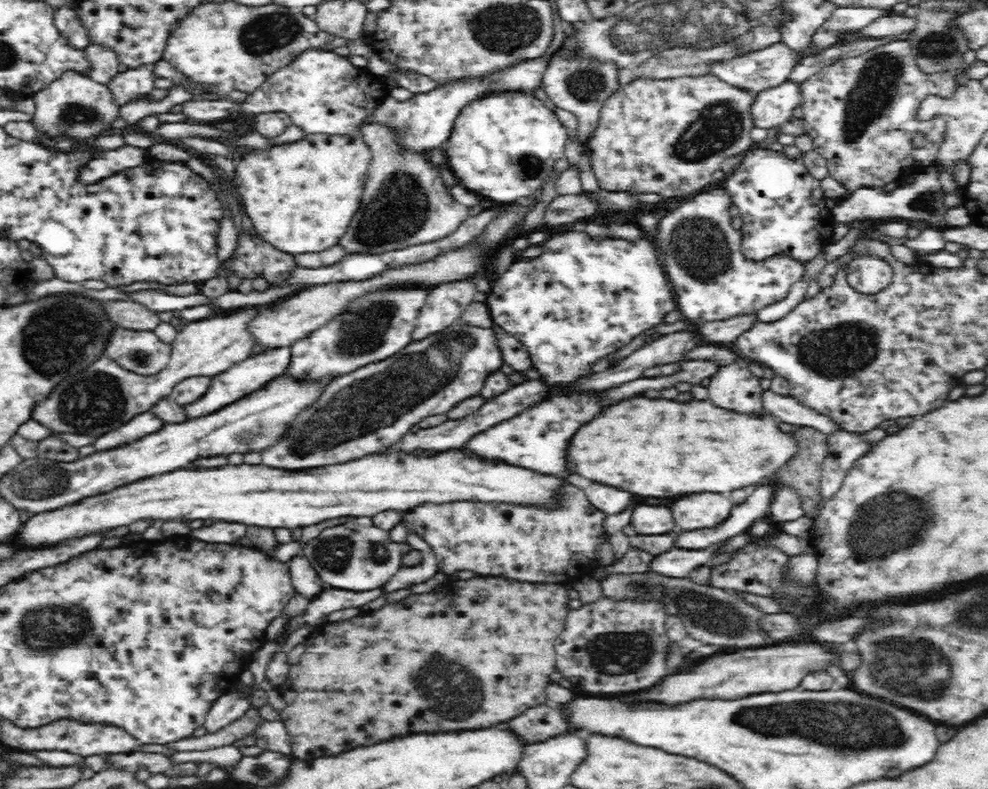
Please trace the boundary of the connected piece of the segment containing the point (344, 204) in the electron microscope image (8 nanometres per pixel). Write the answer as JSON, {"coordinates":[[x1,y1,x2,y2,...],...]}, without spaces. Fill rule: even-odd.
{"coordinates":[[306,134,294,144,252,150,234,168,234,186,258,236,288,254,322,252,342,236,360,208,372,150,364,136]]}

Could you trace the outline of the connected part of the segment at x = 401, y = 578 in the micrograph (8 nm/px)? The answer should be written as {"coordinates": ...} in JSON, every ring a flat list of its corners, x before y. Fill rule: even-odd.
{"coordinates":[[409,530,407,542,414,548,420,551,422,562,416,566,402,567,394,576,392,580,386,582,382,586,382,593,390,594,396,590,409,589,413,584,420,584,430,580,438,572,437,560,430,545,416,532]]}

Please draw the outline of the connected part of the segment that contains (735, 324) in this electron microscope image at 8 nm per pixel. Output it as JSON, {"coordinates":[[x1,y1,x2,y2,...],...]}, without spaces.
{"coordinates":[[755,315,736,316,724,322,706,322,698,328,698,334,708,344,732,344,736,336,750,328,750,320,755,320]]}

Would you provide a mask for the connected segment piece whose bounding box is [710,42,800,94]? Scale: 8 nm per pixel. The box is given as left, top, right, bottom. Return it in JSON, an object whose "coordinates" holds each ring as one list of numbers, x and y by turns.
{"coordinates":[[778,42,760,50,750,51,740,57,716,62,710,69,712,69,712,75,724,80,730,86,757,94,762,90,774,88,774,86,780,86,780,84,786,82,788,74,798,64,798,60,800,58,795,56,795,52,784,43]]}

